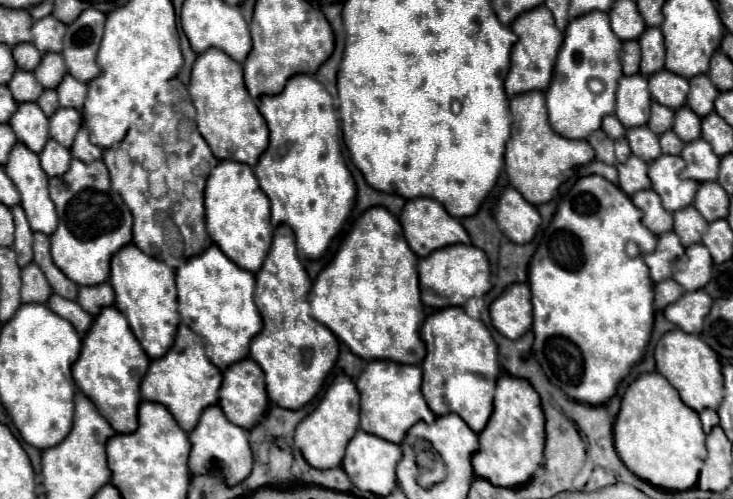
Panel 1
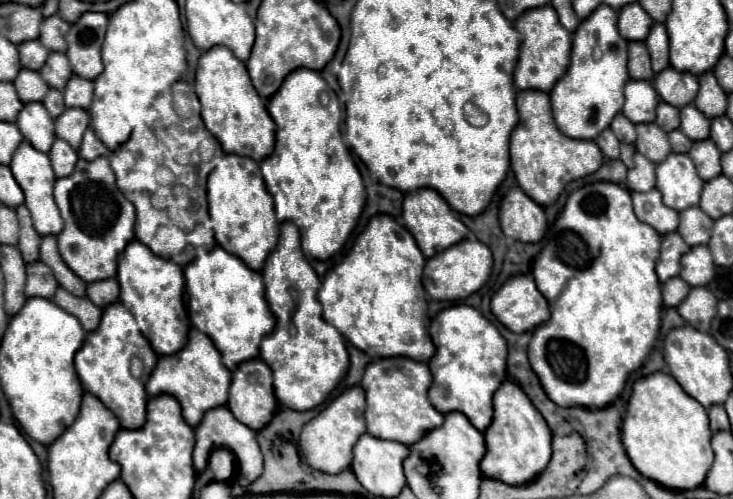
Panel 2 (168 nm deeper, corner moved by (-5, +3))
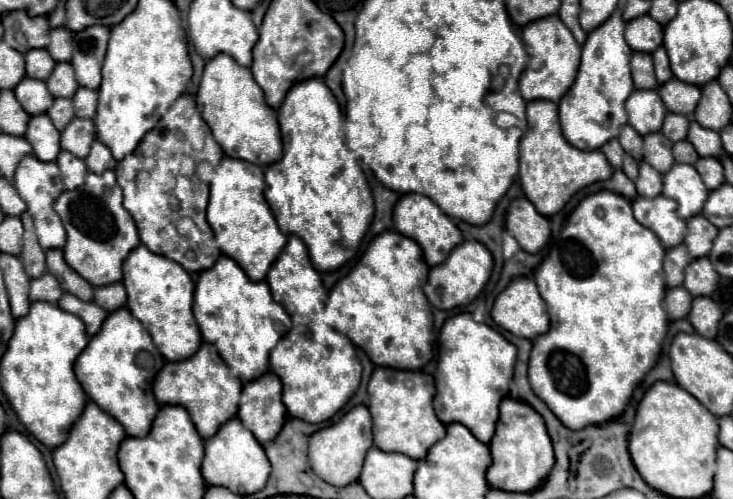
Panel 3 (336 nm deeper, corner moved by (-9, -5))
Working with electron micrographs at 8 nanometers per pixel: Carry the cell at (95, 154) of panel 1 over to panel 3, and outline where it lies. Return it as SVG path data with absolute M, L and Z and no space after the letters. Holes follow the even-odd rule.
M94 141L90 153L84 161L92 173L102 173L102 171L114 169L118 165L118 161L112 157L110 149L106 149L106 145L102 145L100 141Z

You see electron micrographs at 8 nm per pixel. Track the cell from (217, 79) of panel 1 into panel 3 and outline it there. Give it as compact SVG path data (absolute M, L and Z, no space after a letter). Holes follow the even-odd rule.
M218 53L206 63L196 103L202 119L210 125L214 139L228 157L256 165L272 165L282 157L282 137L276 111L266 105L264 93L254 81L250 69L238 65L230 55Z

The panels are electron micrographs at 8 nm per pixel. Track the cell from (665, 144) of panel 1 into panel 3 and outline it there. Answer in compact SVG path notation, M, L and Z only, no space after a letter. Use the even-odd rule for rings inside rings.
M678 141L678 143L674 143L674 159L678 161L678 163L690 163L690 165L694 165L696 161L698 161L698 153L696 153L696 149L690 145L690 141Z

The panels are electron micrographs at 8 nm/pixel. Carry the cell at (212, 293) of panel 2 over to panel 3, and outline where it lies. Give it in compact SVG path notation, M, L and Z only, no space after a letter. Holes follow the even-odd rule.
M226 255L200 273L192 309L202 339L218 349L220 357L242 383L252 381L270 369L270 351L292 329L290 315L272 299L266 281L250 281L240 265Z

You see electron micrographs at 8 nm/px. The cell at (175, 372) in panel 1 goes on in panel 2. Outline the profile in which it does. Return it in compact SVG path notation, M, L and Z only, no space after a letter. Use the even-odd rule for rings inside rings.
M198 329L190 331L188 345L182 351L158 359L158 365L146 383L148 395L166 393L176 397L178 403L182 405L184 419L188 421L190 427L200 425L206 411L226 405L228 387L230 387L230 371L222 365L220 353L218 349L214 349L214 343L210 341L210 337L206 337Z

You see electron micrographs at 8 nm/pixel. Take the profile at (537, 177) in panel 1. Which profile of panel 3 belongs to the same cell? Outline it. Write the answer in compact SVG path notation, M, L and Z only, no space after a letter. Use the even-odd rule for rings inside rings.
M530 101L526 107L528 127L520 141L520 183L524 195L534 203L538 213L544 217L556 215L568 199L582 187L596 181L604 181L612 175L612 165L606 161L602 151L580 151L574 149L560 131L558 105L552 101Z

